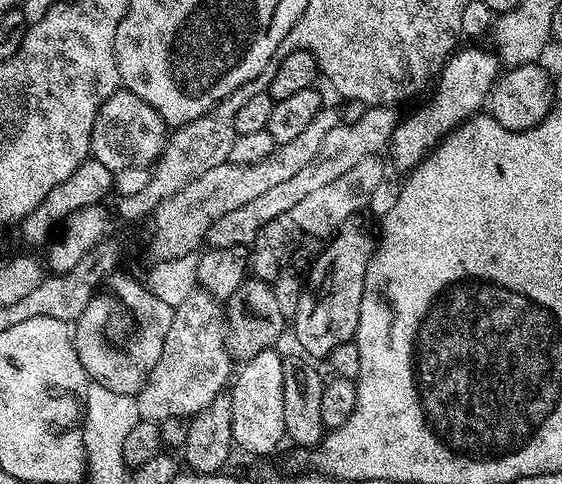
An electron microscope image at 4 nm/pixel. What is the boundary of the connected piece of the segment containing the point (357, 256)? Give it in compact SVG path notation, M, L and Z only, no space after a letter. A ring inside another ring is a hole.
M354 219L342 224L346 236L337 231L325 245L330 256L338 252L338 264L330 260L326 268L330 268L330 276L326 276L326 288L316 288L314 305L310 313L299 315L294 328L294 336L298 344L310 356L328 358L336 346L351 343L359 335L362 322L362 299L364 298L364 278L368 274L370 260L374 257L376 236L366 236L371 225L366 223L362 228L354 228ZM346 256L354 256L354 260L346 260Z

